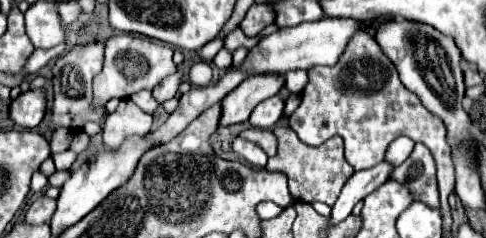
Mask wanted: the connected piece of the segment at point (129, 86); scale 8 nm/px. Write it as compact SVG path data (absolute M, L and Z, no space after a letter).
M115 34L105 42L105 66L93 80L95 104L107 104L111 98L129 98L139 90L153 90L163 78L175 72L171 45L144 35Z

